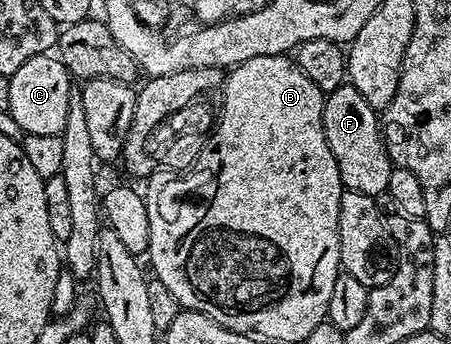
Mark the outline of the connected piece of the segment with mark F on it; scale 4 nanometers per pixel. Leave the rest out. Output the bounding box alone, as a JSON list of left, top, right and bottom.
[323,82,392,198]

